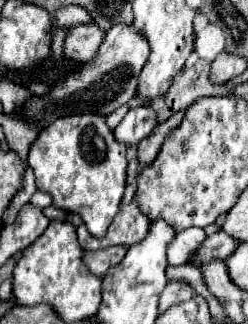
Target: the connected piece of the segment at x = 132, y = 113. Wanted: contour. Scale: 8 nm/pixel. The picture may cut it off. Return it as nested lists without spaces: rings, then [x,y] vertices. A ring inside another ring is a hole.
[[[133,108],[127,112],[127,116],[121,120],[121,124],[113,130],[115,140],[123,144],[139,144],[157,124],[157,114],[153,108]]]

